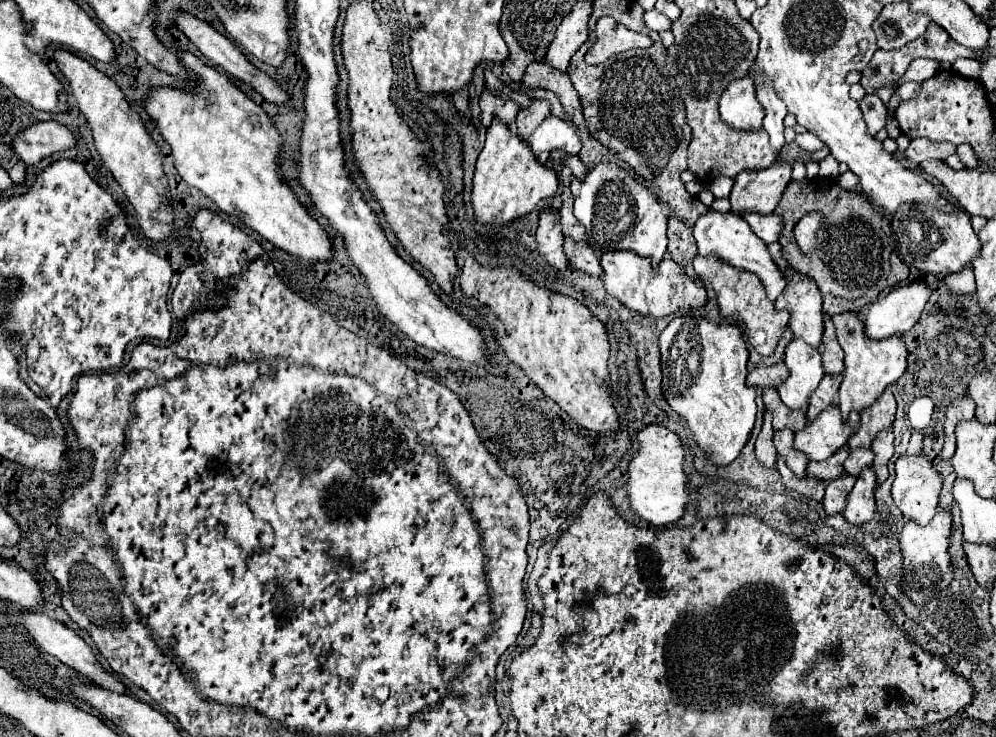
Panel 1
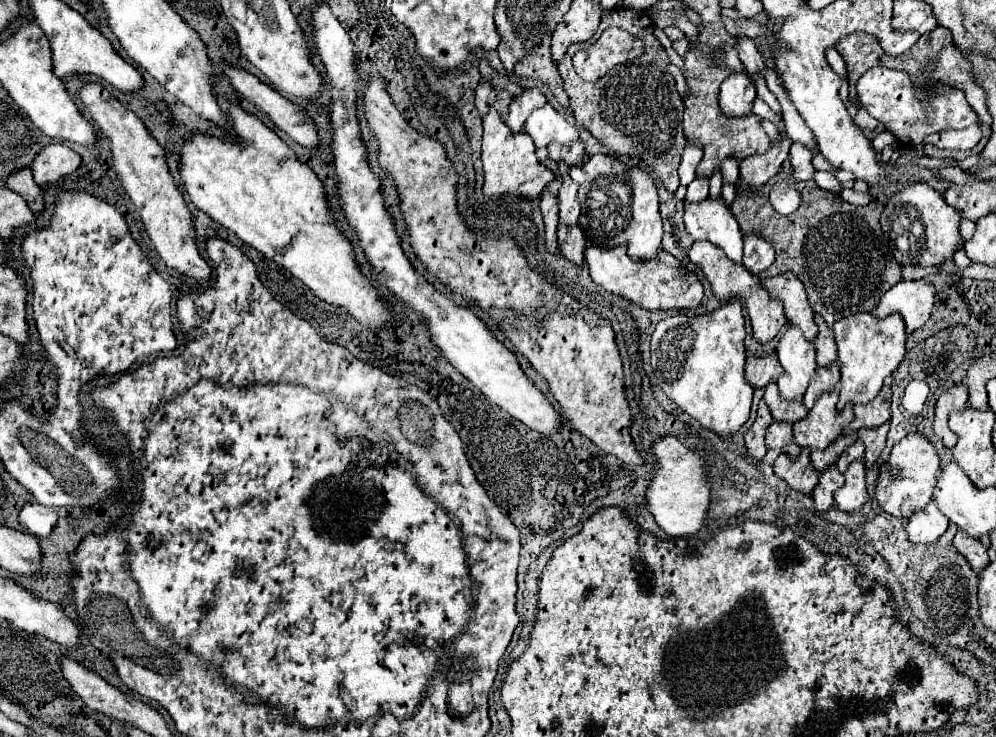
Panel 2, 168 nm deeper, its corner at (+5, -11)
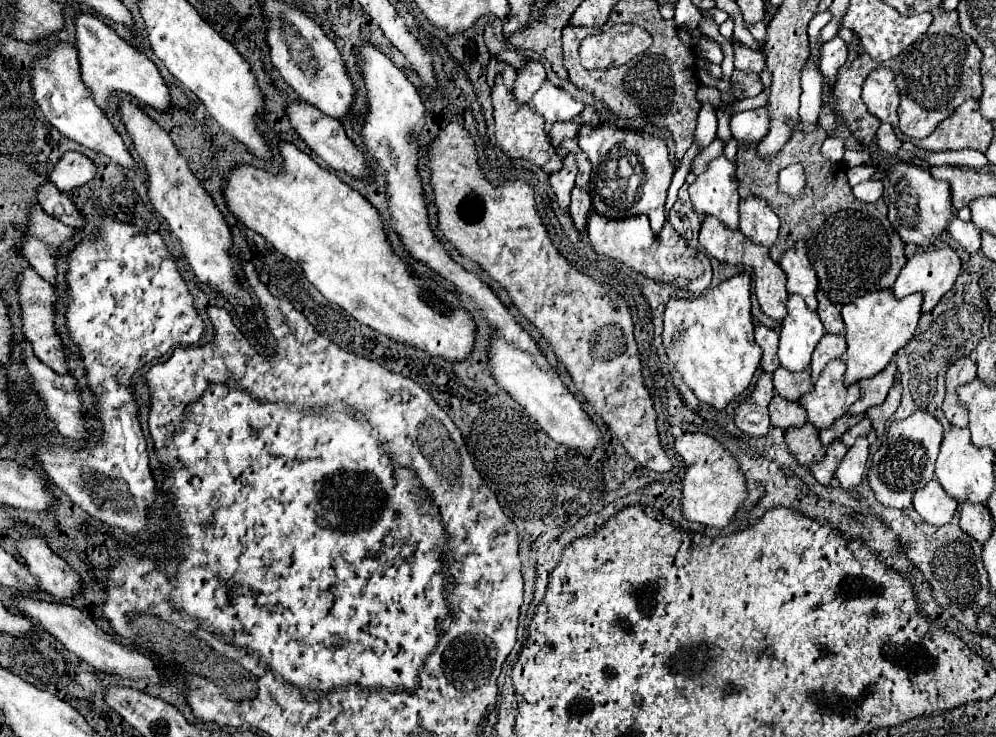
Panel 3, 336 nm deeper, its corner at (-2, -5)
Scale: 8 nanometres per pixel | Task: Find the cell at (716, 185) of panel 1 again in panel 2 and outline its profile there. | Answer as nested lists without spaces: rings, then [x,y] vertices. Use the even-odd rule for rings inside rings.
[[[729,158],[721,164],[721,176],[723,176],[723,184],[737,184],[739,178],[739,162]]]

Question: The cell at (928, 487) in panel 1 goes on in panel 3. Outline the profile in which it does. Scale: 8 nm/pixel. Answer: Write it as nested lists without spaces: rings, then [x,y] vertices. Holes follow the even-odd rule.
[[[926,408],[916,410],[904,420],[894,420],[888,428],[884,444],[874,452],[868,470],[868,482],[878,502],[892,508],[912,506],[912,496],[934,478],[934,462],[942,442],[942,424]]]

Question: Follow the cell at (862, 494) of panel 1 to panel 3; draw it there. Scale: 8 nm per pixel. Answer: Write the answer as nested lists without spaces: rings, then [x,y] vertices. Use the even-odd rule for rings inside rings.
[[[860,436],[848,448],[846,456],[838,464],[838,480],[840,480],[842,488],[850,490],[856,484],[860,484],[862,474],[866,470],[866,460],[868,460],[868,440],[866,440],[866,436]]]

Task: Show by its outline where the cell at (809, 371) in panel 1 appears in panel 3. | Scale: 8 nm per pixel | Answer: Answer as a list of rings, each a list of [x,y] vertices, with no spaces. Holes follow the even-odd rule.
[[[788,296],[788,314],[780,324],[780,364],[790,372],[806,370],[810,356],[824,336],[824,326],[816,310],[810,310],[802,296]]]

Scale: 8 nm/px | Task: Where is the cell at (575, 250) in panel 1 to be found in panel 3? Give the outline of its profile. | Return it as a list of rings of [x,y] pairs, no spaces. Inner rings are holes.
[[[574,188],[568,208],[570,208],[570,214],[572,214],[576,228],[584,230],[586,228],[586,216],[592,210],[592,200],[590,200],[588,190],[586,188]]]

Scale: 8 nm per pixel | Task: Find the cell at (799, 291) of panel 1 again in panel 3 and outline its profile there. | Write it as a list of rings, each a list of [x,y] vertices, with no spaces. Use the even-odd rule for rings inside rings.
[[[802,240],[782,256],[780,266],[788,276],[788,284],[786,284],[788,292],[800,294],[806,300],[808,308],[818,308],[818,302],[816,302],[818,278],[816,278],[816,272],[808,260],[806,244]]]

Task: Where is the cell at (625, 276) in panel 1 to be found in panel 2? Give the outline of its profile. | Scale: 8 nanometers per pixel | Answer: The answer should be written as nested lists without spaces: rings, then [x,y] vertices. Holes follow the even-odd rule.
[[[587,248],[585,250],[585,262],[591,272],[591,280],[599,286],[603,286],[607,292],[621,296],[629,300],[631,304],[637,304],[643,310],[683,310],[683,308],[697,308],[703,298],[703,286],[697,280],[695,274],[685,272],[681,262],[673,258],[671,254],[659,250],[659,256],[655,260],[645,262],[633,262],[625,248]]]

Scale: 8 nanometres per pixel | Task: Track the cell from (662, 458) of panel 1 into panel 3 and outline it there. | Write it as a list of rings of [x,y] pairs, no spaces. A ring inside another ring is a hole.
[[[684,434],[676,438],[676,452],[686,462],[686,474],[682,478],[682,512],[690,522],[724,528],[734,518],[740,504],[748,498],[746,476],[740,470],[738,460],[708,434]]]

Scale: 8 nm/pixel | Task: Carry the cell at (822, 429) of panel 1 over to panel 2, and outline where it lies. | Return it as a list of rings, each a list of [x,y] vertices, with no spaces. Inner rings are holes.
[[[825,392],[813,410],[809,410],[805,420],[799,420],[793,424],[793,442],[799,448],[813,450],[825,450],[829,444],[833,444],[835,438],[839,438],[849,424],[849,414],[839,414],[835,410],[837,404],[837,392]]]

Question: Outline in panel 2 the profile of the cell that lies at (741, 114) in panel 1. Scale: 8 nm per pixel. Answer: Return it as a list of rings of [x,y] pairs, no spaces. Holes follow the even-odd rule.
[[[745,72],[731,74],[723,84],[721,84],[721,94],[719,94],[719,106],[721,112],[729,118],[743,118],[753,114],[753,100],[757,92],[753,82],[747,78]]]

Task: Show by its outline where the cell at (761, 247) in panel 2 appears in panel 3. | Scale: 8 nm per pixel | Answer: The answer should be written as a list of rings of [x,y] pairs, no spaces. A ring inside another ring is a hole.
[[[748,196],[738,204],[740,212],[740,232],[754,244],[772,246],[778,238],[778,216],[772,212],[766,200],[758,196]]]

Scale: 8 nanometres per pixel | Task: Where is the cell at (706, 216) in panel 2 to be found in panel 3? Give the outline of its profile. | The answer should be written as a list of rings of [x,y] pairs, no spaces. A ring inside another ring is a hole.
[[[726,156],[714,158],[690,184],[690,200],[702,214],[712,214],[730,228],[738,228],[736,164]]]

